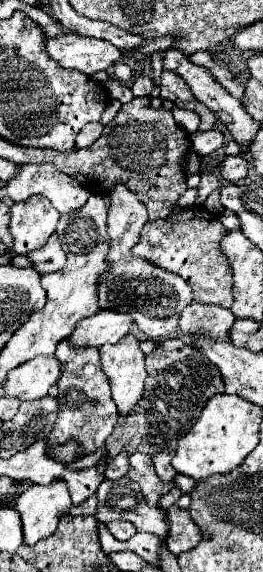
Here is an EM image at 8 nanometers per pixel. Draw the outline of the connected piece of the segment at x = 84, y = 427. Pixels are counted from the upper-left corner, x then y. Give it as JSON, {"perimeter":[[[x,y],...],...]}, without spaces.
{"perimeter":[[[64,338],[56,346],[56,358],[60,358],[60,364],[62,364],[62,374],[56,382],[60,390],[58,394],[60,414],[56,418],[54,430],[46,438],[46,450],[54,450],[66,442],[76,442],[78,446],[82,446],[80,450],[82,456],[92,454],[104,446],[104,440],[110,436],[118,420],[116,406],[112,406],[112,398],[110,398],[110,386],[100,368],[98,348],[80,346],[78,350],[70,344],[68,338]]]}

